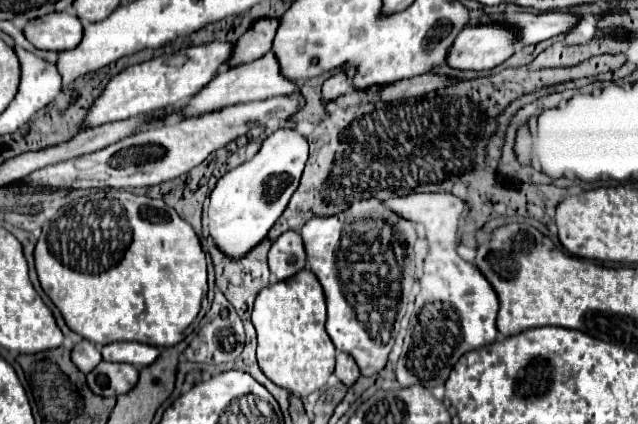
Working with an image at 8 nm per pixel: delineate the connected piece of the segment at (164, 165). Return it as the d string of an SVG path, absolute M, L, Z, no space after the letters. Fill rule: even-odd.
M300 91L290 95L278 95L254 103L238 103L236 107L224 107L222 111L210 111L198 117L186 117L176 123L164 123L134 133L110 147L88 153L78 159L70 159L52 167L44 167L26 177L32 185L48 187L148 187L174 179L200 165L212 151L228 145L230 141L246 135L252 127L264 125L264 117L290 119L304 105Z

